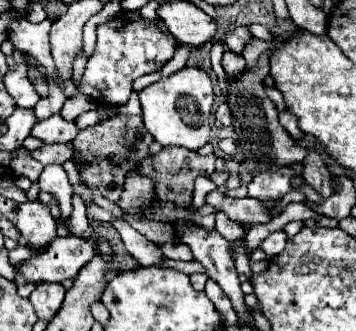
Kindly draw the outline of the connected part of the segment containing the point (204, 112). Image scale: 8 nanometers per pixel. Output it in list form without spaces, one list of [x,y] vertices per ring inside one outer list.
[[[185,66],[179,72],[143,88],[139,92],[139,102],[143,108],[143,124],[159,144],[197,150],[209,142],[213,86],[205,70]]]

